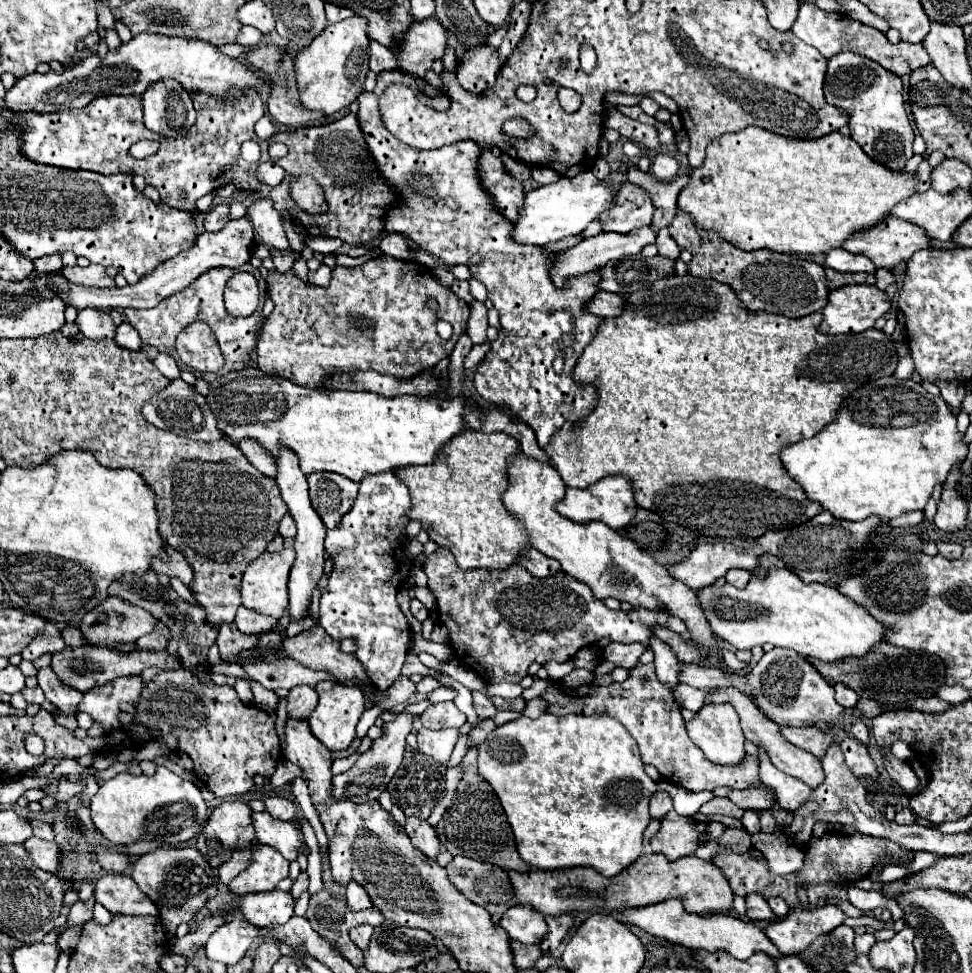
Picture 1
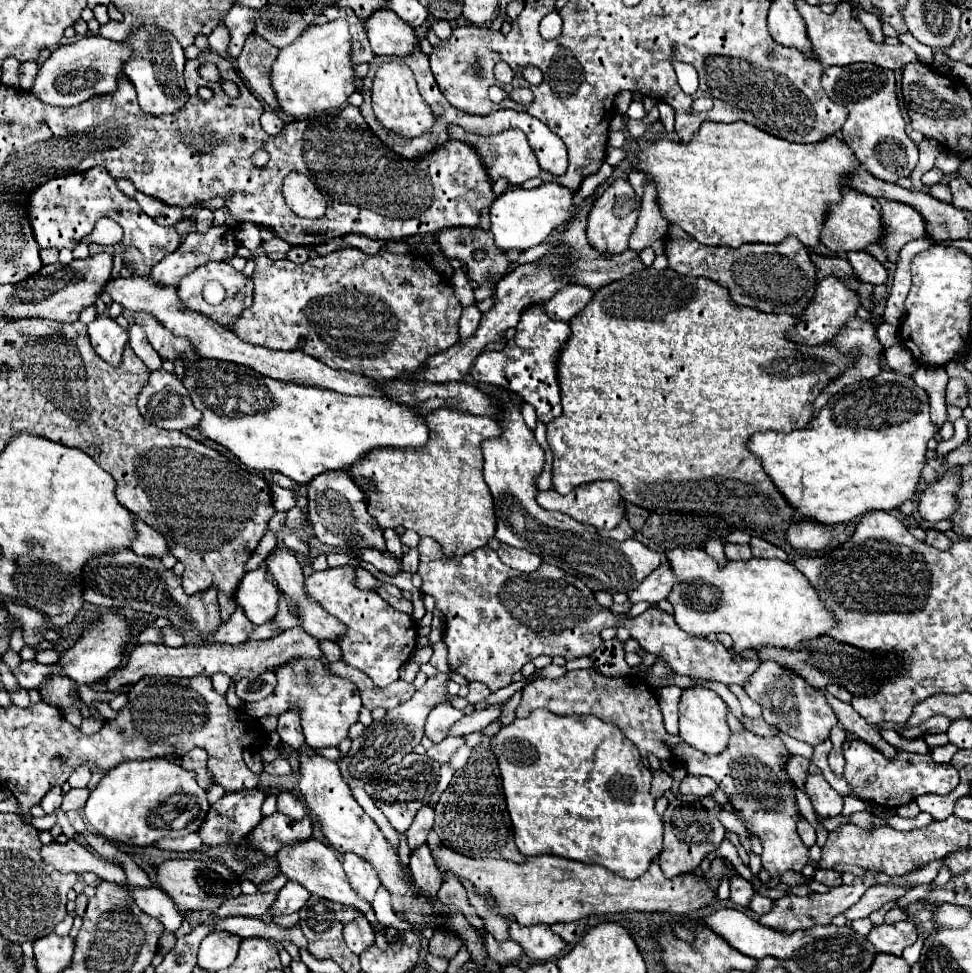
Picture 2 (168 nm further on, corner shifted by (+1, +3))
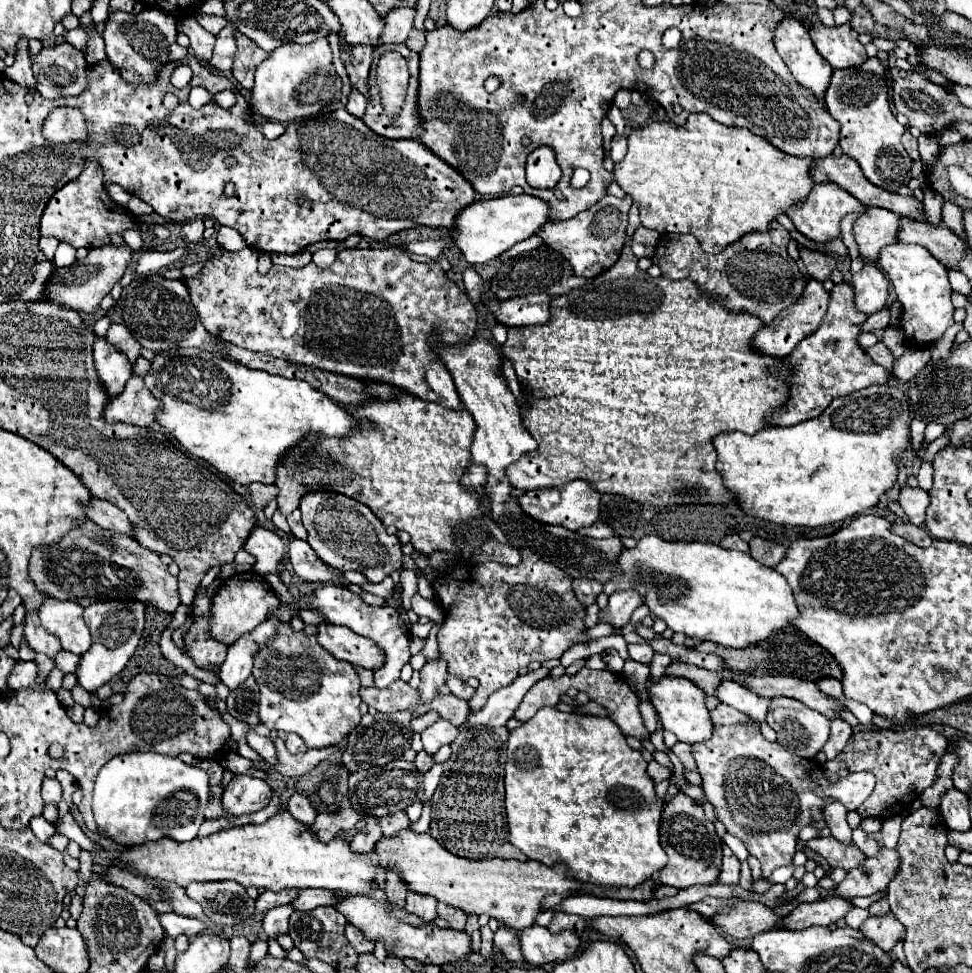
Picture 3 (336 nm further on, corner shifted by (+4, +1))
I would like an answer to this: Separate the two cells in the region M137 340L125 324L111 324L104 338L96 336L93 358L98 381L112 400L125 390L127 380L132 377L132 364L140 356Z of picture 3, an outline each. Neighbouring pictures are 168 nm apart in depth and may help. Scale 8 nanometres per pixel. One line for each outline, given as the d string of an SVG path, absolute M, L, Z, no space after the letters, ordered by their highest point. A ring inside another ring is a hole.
M111 324L104 338L106 344L112 345L112 347L117 349L117 352L124 353L127 360L132 364L140 356L139 350L142 347L133 338L125 324Z
M96 336L93 344L93 358L98 381L112 400L125 390L127 380L132 377L132 363L124 353L117 352L112 345L106 344L105 338Z

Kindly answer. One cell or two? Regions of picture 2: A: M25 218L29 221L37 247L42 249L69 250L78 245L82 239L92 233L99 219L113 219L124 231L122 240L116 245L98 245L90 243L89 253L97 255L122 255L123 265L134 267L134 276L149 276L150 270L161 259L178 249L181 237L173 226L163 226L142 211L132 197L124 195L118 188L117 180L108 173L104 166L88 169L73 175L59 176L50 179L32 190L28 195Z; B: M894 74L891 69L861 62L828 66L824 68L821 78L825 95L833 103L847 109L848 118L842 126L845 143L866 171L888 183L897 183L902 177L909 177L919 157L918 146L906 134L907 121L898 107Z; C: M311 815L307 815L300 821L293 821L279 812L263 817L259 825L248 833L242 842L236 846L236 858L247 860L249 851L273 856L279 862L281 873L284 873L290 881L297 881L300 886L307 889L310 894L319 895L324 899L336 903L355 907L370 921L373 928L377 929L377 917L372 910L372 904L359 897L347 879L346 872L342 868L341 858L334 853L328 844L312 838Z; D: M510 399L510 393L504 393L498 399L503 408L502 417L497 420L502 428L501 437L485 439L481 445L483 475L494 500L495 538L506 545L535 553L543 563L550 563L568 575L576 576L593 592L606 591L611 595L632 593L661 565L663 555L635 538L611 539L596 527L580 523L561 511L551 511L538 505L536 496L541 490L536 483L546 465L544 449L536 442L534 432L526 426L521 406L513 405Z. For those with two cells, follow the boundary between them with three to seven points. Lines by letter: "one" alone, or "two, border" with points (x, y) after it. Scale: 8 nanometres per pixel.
A: one
B: one
C: two, border (311, 838), (308, 837), (283, 843), (277, 849), (274, 856)
D: one

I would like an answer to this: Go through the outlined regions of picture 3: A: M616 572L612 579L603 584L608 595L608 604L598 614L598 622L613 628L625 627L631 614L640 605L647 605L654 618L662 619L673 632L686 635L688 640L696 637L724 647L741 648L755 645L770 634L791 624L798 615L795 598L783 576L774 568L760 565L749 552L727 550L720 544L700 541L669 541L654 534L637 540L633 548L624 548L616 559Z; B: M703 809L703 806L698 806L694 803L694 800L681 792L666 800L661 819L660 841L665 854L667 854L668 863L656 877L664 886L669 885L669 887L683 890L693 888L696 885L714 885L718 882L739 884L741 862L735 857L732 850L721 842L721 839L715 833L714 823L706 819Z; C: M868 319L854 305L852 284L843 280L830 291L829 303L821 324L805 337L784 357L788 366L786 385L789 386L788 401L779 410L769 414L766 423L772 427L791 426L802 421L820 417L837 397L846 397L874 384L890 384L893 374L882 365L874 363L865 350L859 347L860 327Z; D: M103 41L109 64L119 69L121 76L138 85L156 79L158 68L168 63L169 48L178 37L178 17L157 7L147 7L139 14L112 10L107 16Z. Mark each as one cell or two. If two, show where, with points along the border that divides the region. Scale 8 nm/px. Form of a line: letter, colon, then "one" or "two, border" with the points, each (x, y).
A: two, border (608, 596), (612, 592), (632, 588), (642, 603)
B: two, border (722, 843), (721, 862), (719, 881)
C: one
D: one

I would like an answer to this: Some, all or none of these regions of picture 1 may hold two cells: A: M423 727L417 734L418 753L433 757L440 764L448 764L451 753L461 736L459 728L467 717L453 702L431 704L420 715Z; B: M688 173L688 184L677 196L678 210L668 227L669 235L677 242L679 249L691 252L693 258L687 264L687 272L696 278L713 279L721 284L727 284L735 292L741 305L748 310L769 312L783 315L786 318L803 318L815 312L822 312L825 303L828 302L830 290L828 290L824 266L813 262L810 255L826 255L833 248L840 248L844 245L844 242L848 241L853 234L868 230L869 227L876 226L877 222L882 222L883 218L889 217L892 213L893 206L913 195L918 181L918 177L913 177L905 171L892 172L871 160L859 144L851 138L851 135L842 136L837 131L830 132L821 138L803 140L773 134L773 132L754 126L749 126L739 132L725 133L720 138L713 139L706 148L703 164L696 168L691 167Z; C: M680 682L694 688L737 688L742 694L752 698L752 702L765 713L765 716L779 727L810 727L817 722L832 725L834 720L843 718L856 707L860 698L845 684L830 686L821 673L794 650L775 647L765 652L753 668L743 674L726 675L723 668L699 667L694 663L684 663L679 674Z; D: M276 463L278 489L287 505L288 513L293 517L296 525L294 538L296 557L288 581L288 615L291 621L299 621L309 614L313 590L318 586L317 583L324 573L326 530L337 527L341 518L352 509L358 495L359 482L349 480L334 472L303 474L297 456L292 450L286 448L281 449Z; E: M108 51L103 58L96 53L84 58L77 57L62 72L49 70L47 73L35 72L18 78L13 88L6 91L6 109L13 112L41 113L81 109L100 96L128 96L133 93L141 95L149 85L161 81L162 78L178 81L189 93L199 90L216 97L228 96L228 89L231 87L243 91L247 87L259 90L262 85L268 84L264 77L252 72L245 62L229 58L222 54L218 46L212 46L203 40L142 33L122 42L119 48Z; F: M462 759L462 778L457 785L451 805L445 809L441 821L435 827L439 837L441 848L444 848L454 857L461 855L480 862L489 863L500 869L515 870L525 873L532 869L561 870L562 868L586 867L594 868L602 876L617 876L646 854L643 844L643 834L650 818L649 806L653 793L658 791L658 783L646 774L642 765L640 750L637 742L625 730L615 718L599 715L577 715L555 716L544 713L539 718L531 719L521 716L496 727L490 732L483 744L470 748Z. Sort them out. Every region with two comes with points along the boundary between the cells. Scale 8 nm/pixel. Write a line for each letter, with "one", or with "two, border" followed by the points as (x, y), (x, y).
A: two, border (424, 728), (441, 729), (458, 728)
B: two, border (678, 209), (690, 217), (701, 233), (713, 231), (743, 250), (765, 248), (809, 258)
C: two, border (834, 687), (834, 699), (845, 712)
D: two, border (307, 475), (306, 482), (309, 501), (326, 529)
E: one
F: two, border (477, 747), (478, 773), (498, 798), (513, 834), (515, 849), (530, 867)

